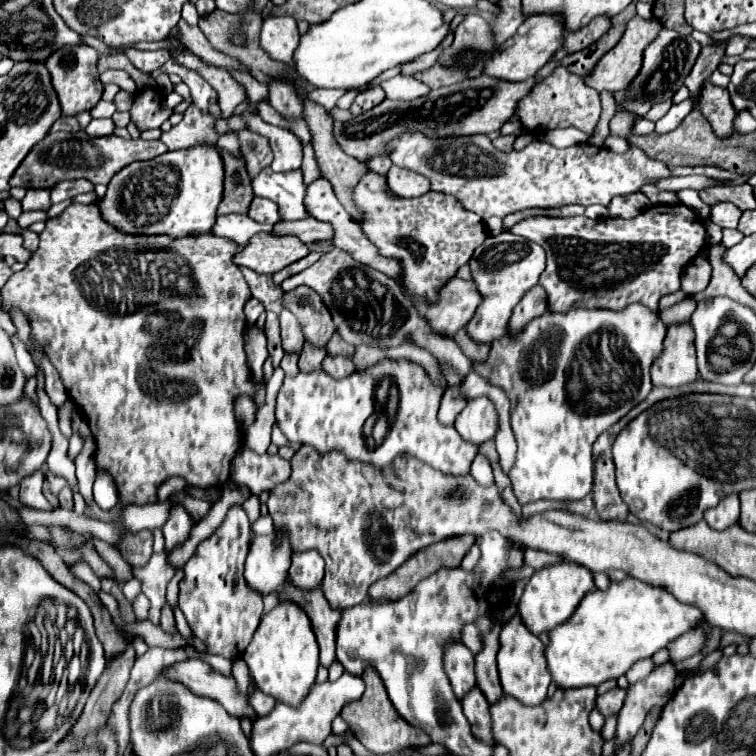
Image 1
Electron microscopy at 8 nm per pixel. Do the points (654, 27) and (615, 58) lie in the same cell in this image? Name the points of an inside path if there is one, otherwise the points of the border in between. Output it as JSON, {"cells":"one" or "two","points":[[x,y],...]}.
{"cells":"one","points":[[634,47]]}

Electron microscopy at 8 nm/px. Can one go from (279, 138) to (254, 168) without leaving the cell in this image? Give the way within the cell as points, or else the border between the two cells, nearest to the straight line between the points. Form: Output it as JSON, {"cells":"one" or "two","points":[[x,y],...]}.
{"cells":"two","points":[[249,128],[250,131],[259,133],[269,139],[273,151],[271,166]]}

